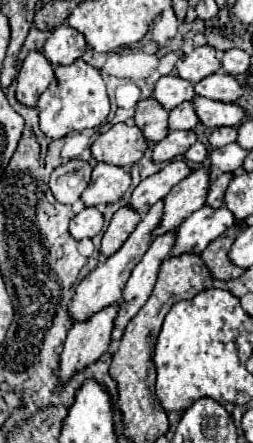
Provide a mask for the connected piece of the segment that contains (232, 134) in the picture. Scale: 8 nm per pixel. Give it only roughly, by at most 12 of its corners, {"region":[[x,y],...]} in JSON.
{"region":[[235,126],[215,128],[209,136],[213,148],[221,148],[237,140]]}

